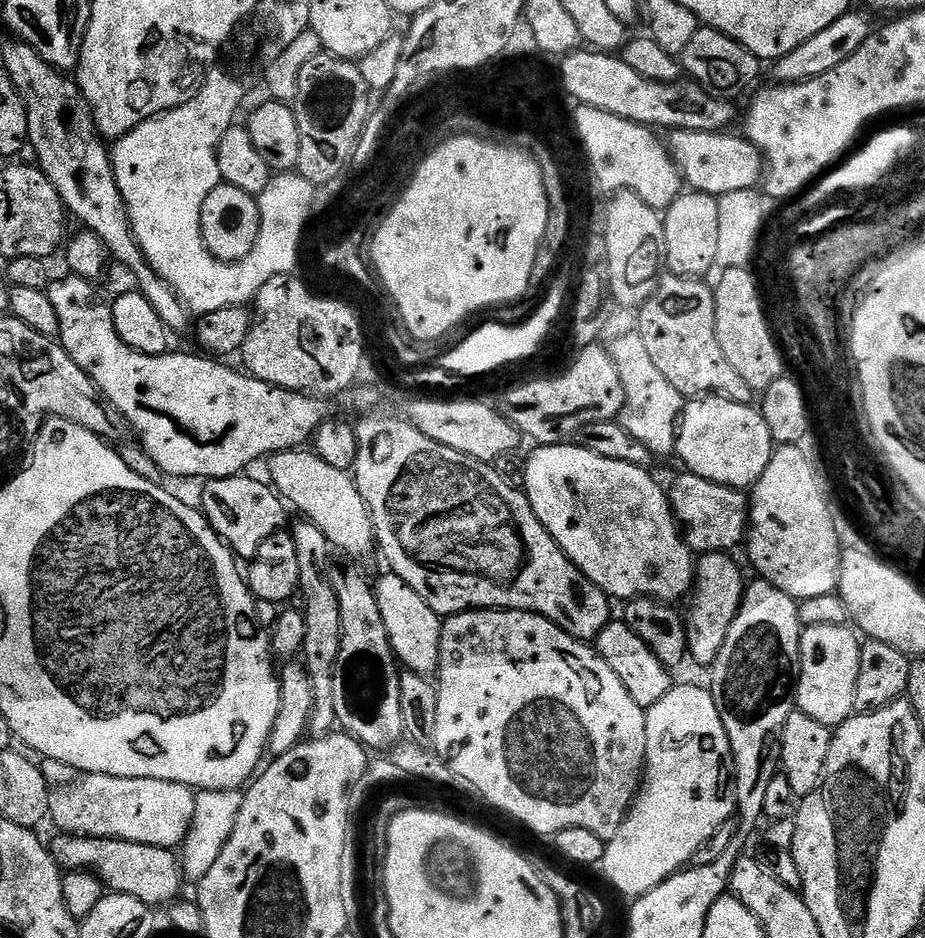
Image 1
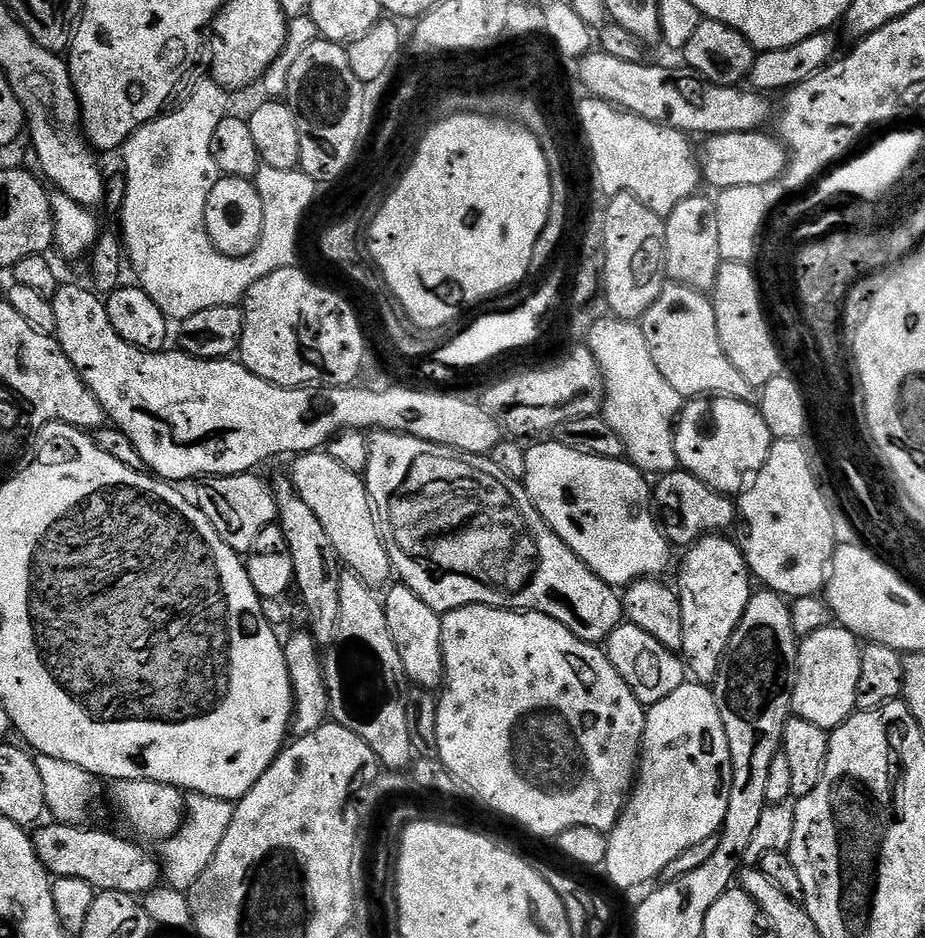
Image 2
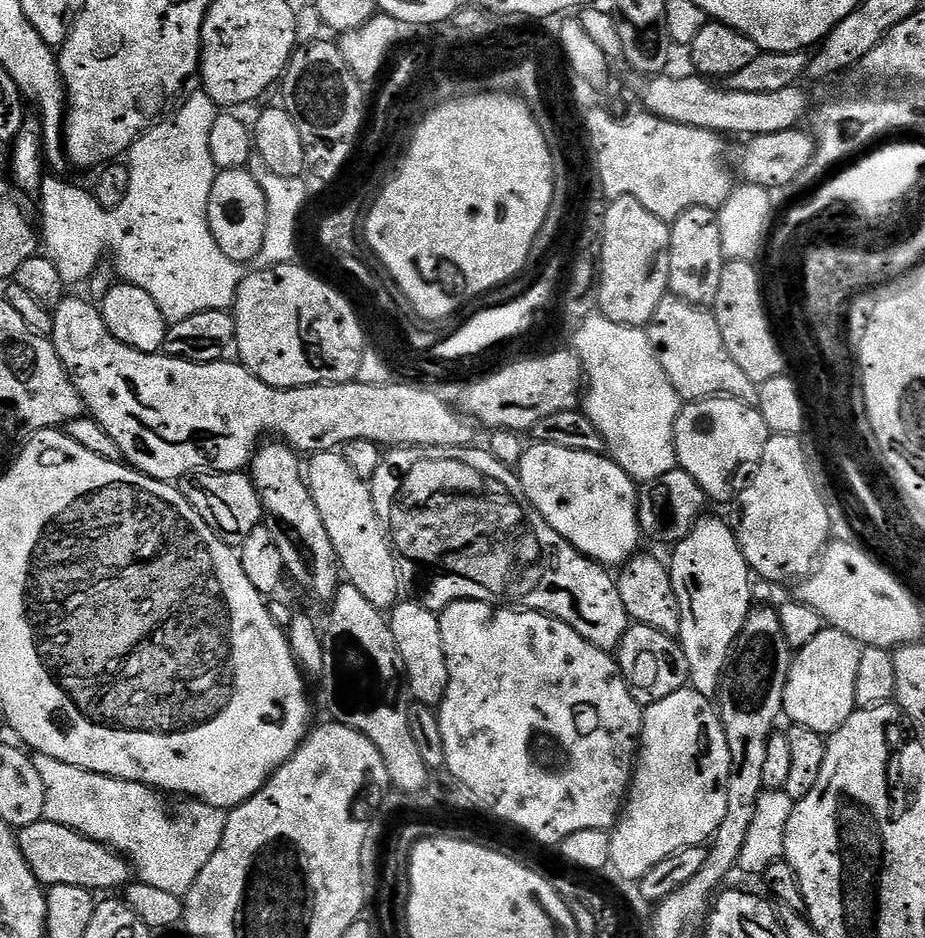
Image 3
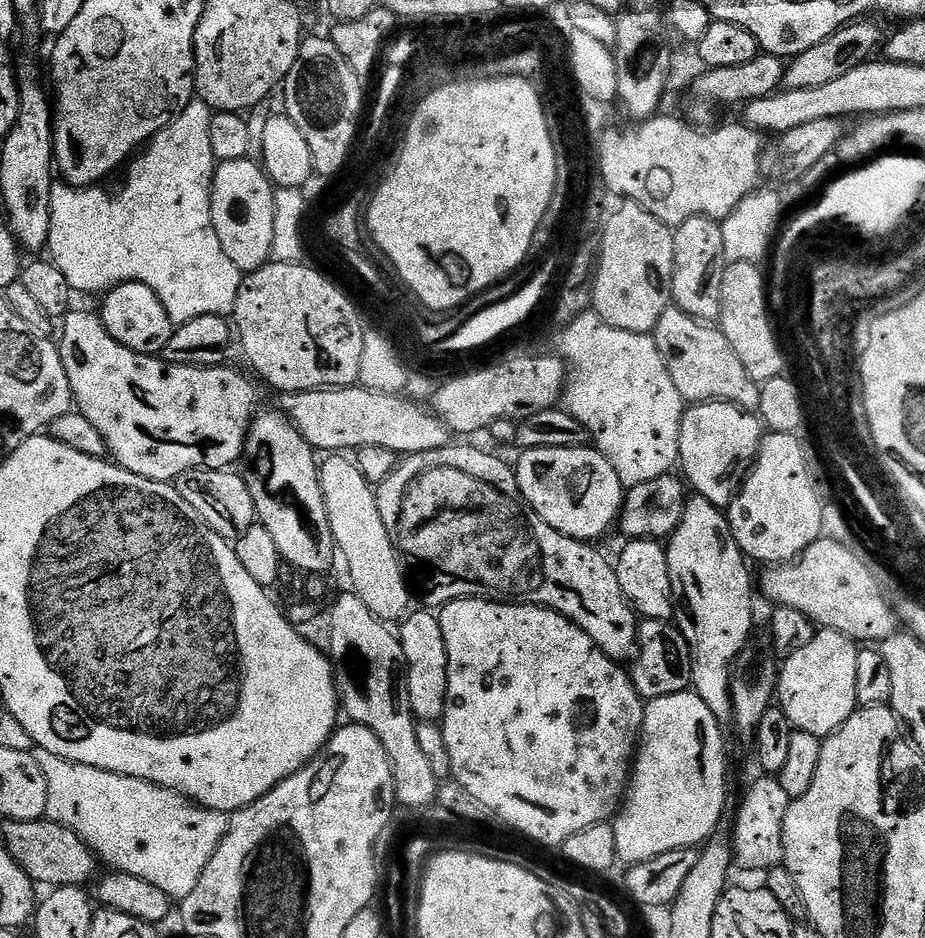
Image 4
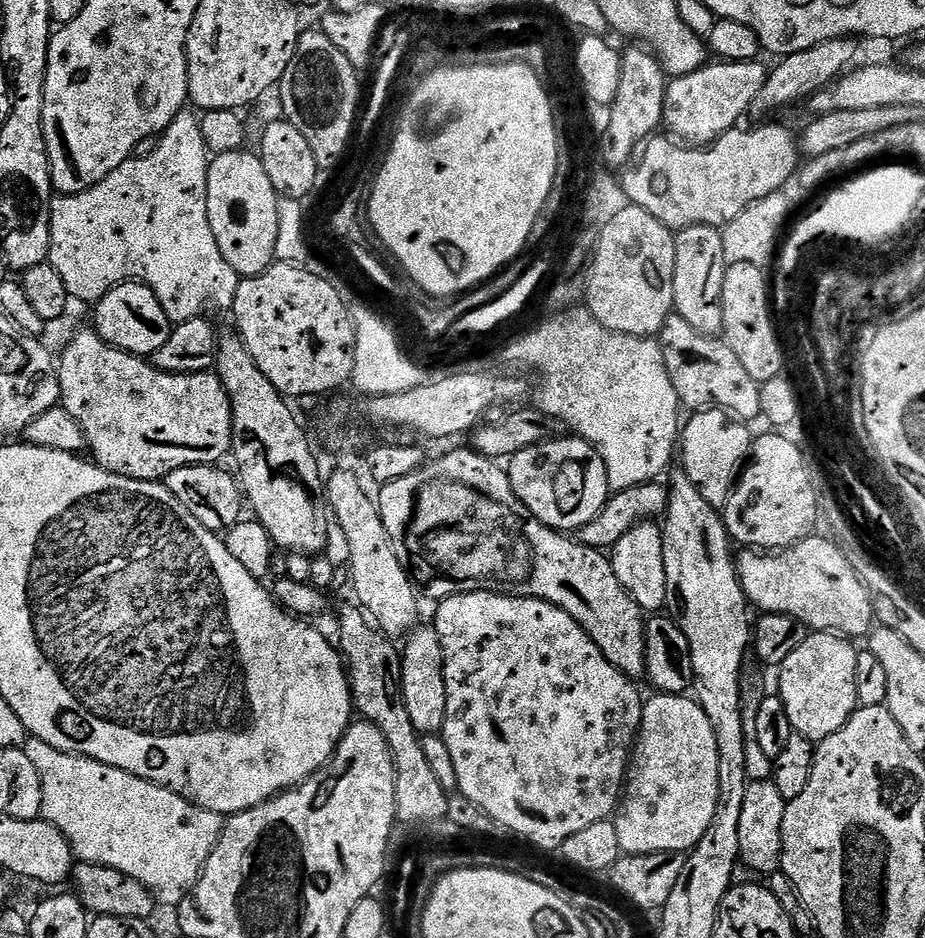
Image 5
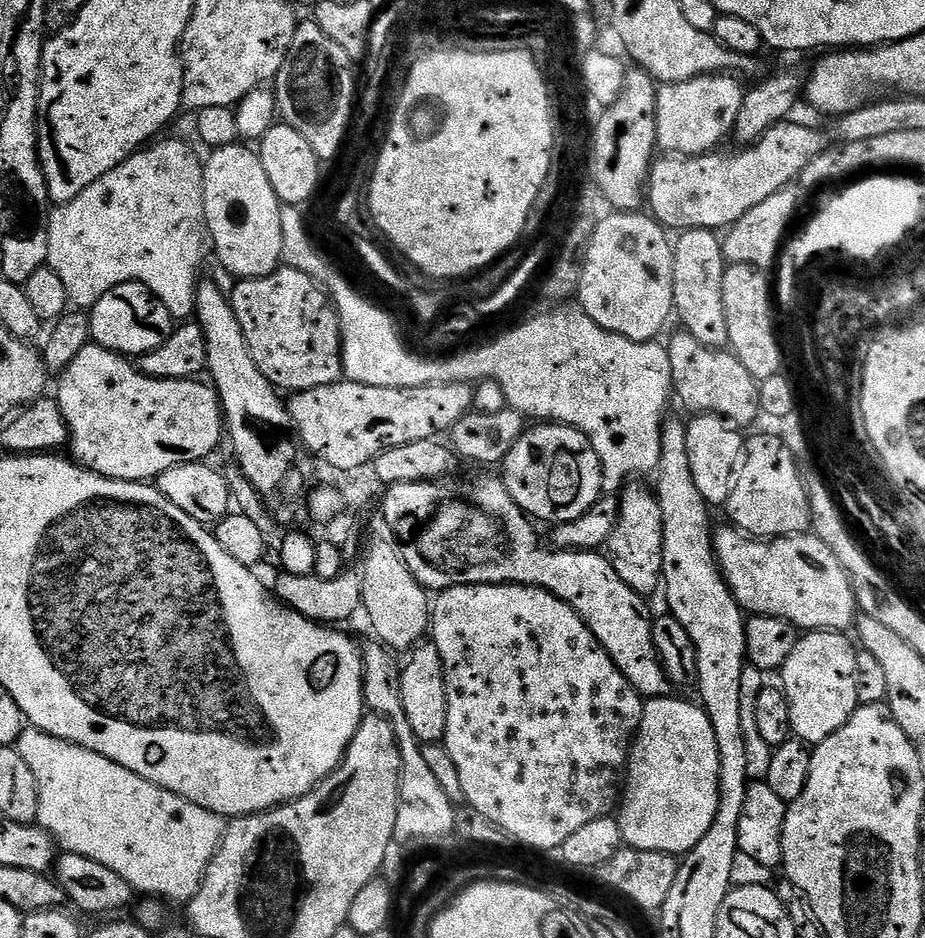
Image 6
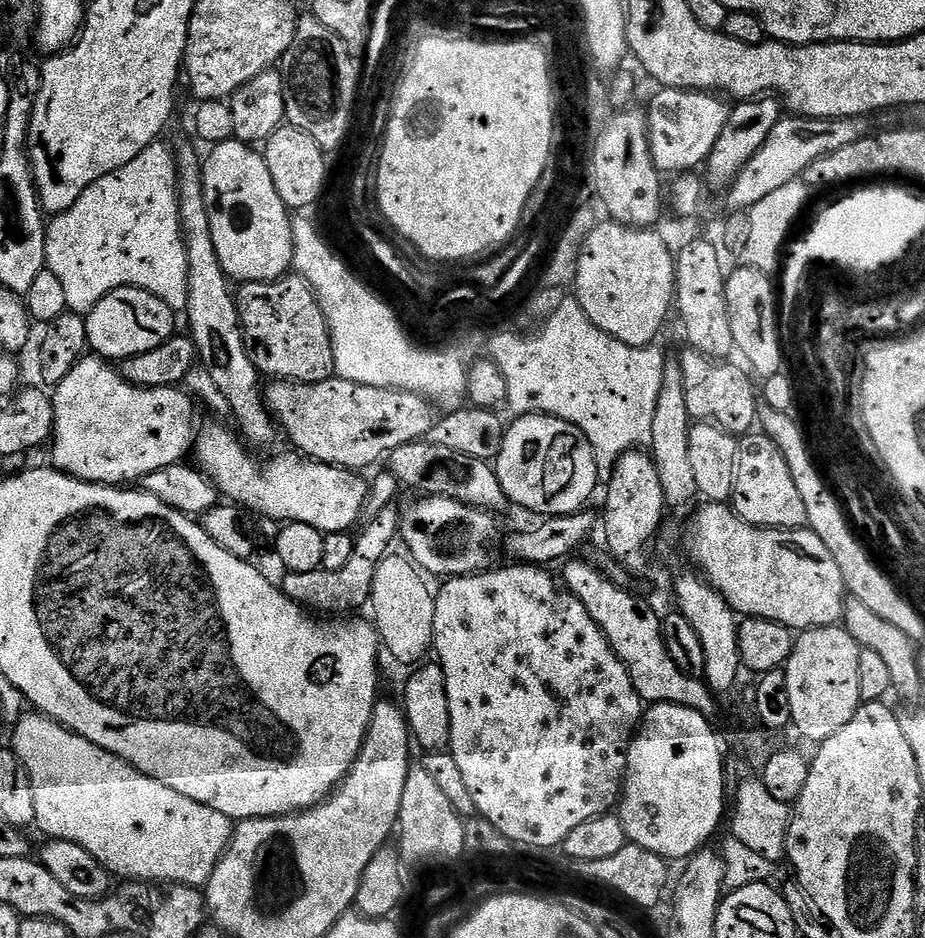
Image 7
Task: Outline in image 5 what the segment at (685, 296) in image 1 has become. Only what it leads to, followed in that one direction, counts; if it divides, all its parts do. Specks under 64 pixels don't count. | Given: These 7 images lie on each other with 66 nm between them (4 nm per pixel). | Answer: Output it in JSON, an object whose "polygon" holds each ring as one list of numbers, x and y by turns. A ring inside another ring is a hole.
{"polygon":[[675,314,669,316,658,341,670,381,685,409,705,412,708,408,719,408,721,412,729,413,744,422,761,419,760,385,754,382,754,378,750,378,750,374,746,374,742,362,738,362,738,354,730,350,727,342,694,330,690,322]]}

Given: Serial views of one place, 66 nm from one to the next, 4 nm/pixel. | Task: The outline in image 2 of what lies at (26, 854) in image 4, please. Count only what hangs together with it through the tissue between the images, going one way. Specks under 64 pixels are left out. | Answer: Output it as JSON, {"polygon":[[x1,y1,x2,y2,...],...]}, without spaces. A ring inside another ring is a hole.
{"polygon":[[48,822,35,829,32,845,36,847,42,866,53,877,82,878,82,882,90,882,97,893,125,892,137,898,143,897,161,883,162,865,159,859,153,853,151,856,142,845,135,844,140,842,135,839,123,840,112,832,88,827]]}

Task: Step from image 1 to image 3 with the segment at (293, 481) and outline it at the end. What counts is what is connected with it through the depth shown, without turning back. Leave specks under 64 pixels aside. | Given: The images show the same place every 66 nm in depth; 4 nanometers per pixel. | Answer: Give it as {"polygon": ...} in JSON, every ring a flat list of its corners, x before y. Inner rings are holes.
{"polygon":[[343,451,318,452,309,460,312,461,306,464,308,489,322,514,326,534,334,542,336,558,347,583,353,584,370,601,370,606,381,610,395,608,401,599,402,577,396,567,395,551,386,539,385,521,381,513,380,516,376,513,377,497,351,469]]}

